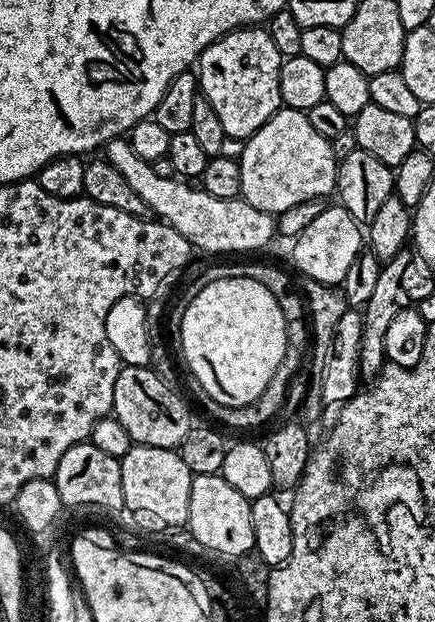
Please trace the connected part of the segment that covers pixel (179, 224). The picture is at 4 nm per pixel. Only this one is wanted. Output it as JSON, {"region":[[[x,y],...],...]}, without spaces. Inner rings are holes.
{"region":[[[120,136],[107,143],[105,157],[109,164],[113,164],[113,168],[117,168],[117,172],[121,172],[121,176],[125,176],[125,180],[133,188],[133,192],[137,192],[137,196],[141,196],[144,207],[148,211],[152,210],[150,213],[158,216],[168,226],[181,232],[181,236],[185,236],[185,240],[189,240],[189,244],[196,251],[204,250],[207,254],[243,254],[246,250],[259,250],[262,246],[269,245],[271,237],[276,237],[276,215],[253,208],[253,204],[244,202],[242,197],[217,200],[217,196],[209,196],[209,192],[205,192],[190,181],[180,180],[174,176],[168,176],[166,173],[164,173],[165,175],[158,174],[155,171],[158,169],[152,163],[141,160],[141,156],[137,156],[137,152],[133,152],[130,141],[126,137]]]}

